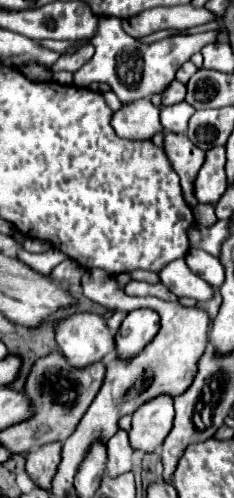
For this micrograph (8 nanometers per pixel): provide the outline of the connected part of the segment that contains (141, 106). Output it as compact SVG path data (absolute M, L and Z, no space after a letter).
M146 98L122 102L122 108L112 116L112 128L120 138L130 140L152 138L158 130L162 130L160 110Z

